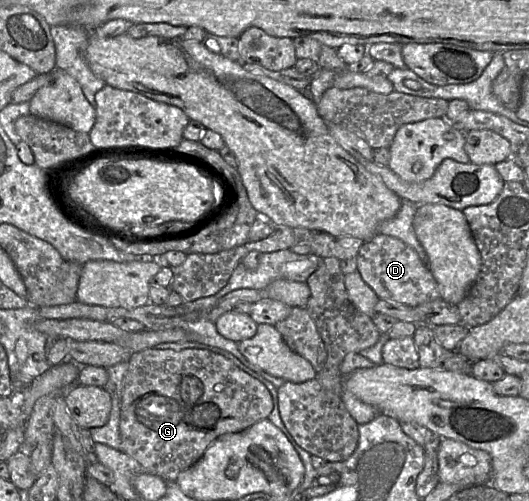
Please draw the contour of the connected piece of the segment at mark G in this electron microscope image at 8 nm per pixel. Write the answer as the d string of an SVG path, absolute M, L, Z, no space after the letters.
M148 348L132 354L128 361L128 369L123 380L120 407L120 435L123 443L123 452L137 460L148 473L160 476L166 482L175 482L178 475L194 465L219 436L232 432L240 432L262 419L268 419L273 410L273 406L273 398L267 387L222 355L205 349L183 349L176 351L171 349Z

